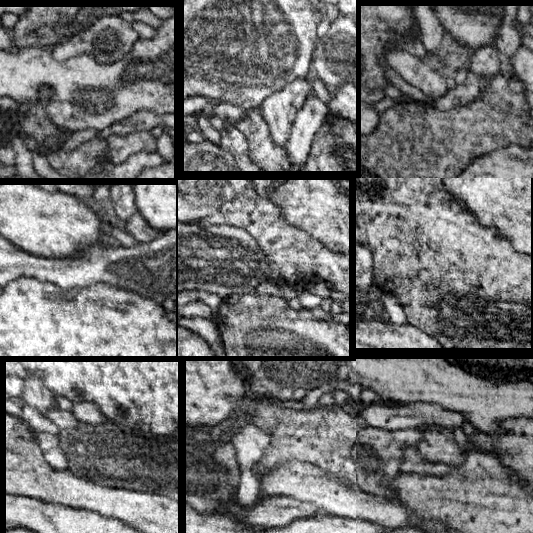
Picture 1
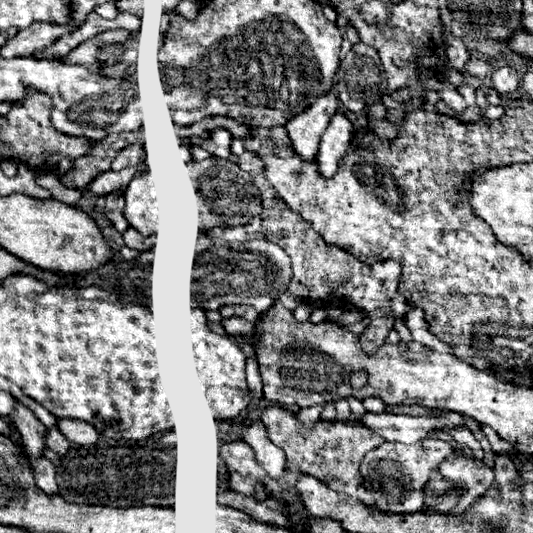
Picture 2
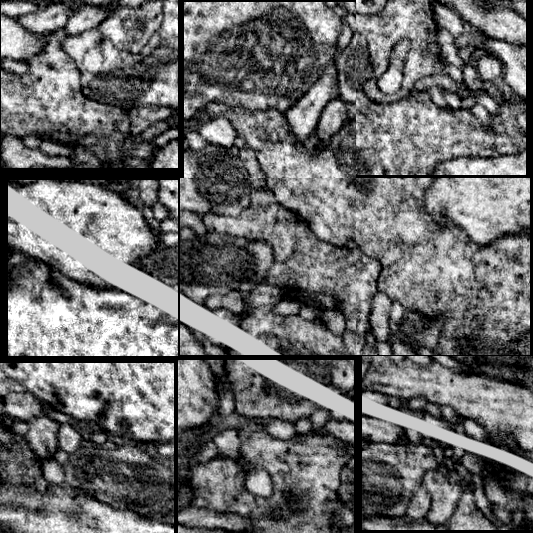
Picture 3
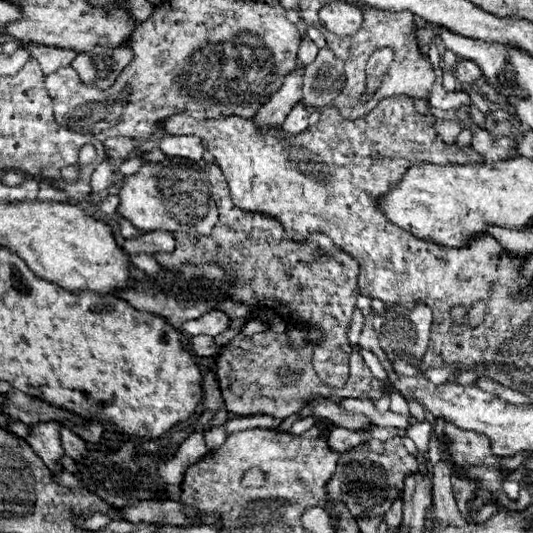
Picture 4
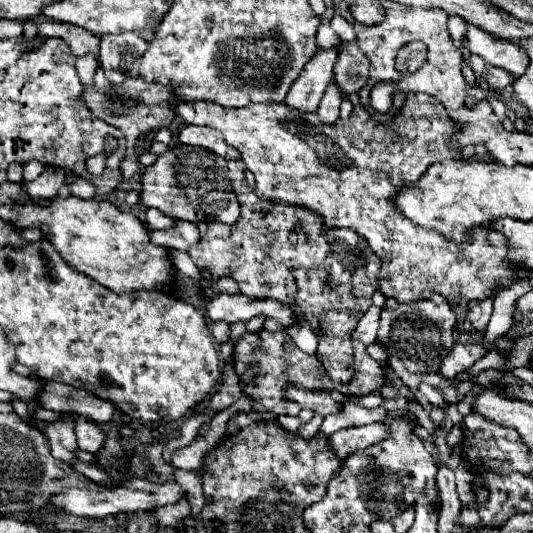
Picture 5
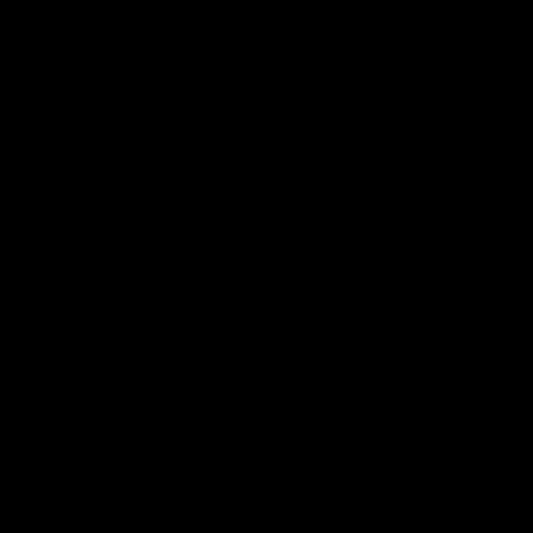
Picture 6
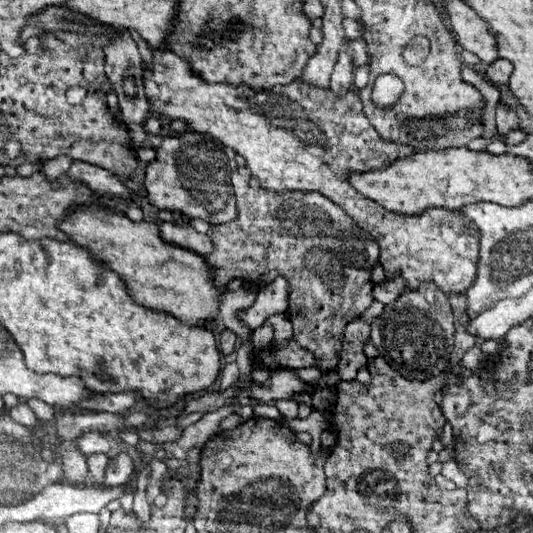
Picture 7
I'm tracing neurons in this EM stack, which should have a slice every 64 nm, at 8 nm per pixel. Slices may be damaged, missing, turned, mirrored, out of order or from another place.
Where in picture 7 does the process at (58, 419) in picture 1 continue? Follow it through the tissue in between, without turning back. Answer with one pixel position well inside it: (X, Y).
(91, 444)

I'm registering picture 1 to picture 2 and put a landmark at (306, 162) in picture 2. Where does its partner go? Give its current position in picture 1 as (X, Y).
(282, 137)

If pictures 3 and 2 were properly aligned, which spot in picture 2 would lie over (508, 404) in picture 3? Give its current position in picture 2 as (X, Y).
(522, 402)

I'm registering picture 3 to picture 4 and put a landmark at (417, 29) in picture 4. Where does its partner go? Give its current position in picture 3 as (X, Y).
(442, 20)

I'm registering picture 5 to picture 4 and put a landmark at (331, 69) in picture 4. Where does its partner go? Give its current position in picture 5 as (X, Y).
(357, 62)

